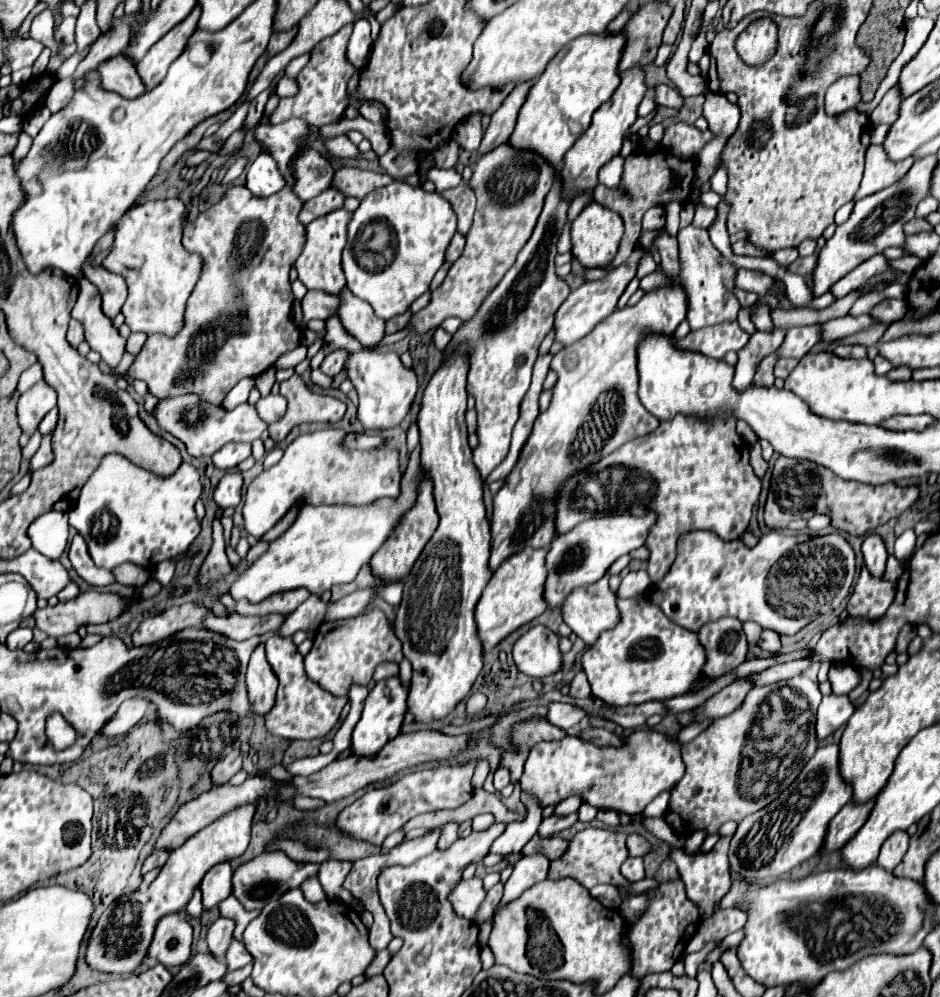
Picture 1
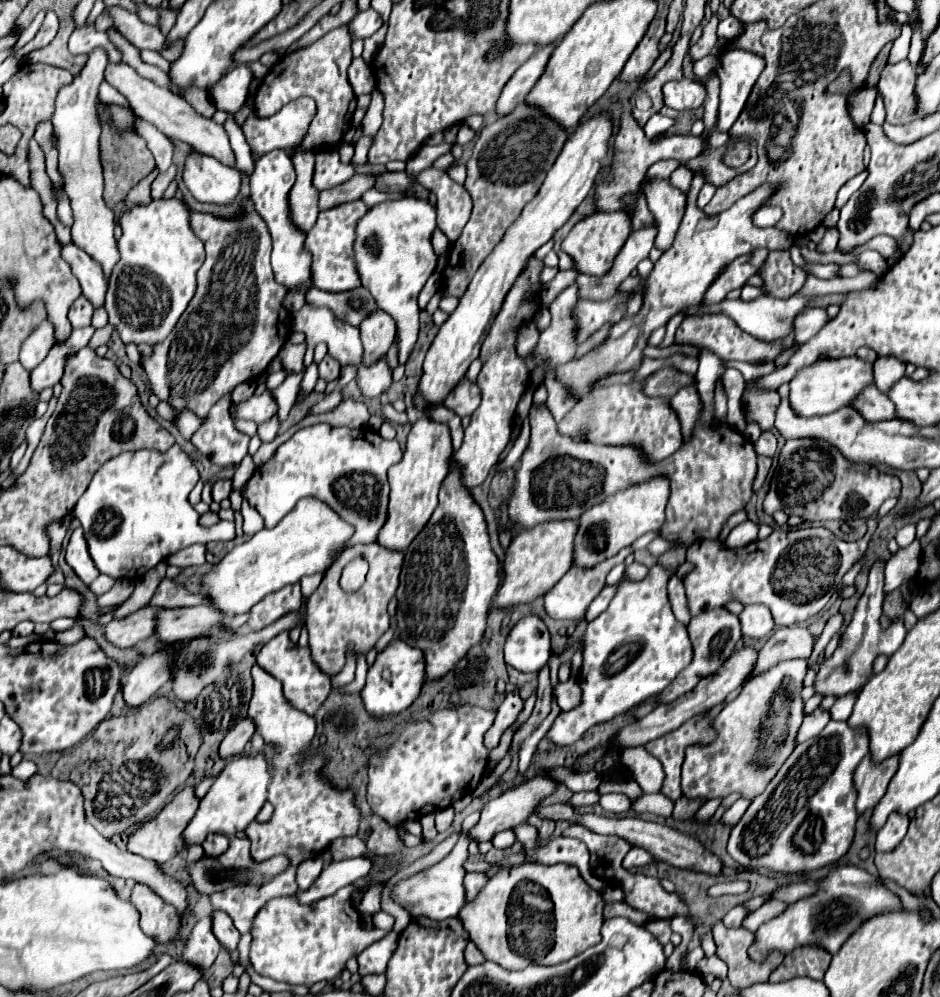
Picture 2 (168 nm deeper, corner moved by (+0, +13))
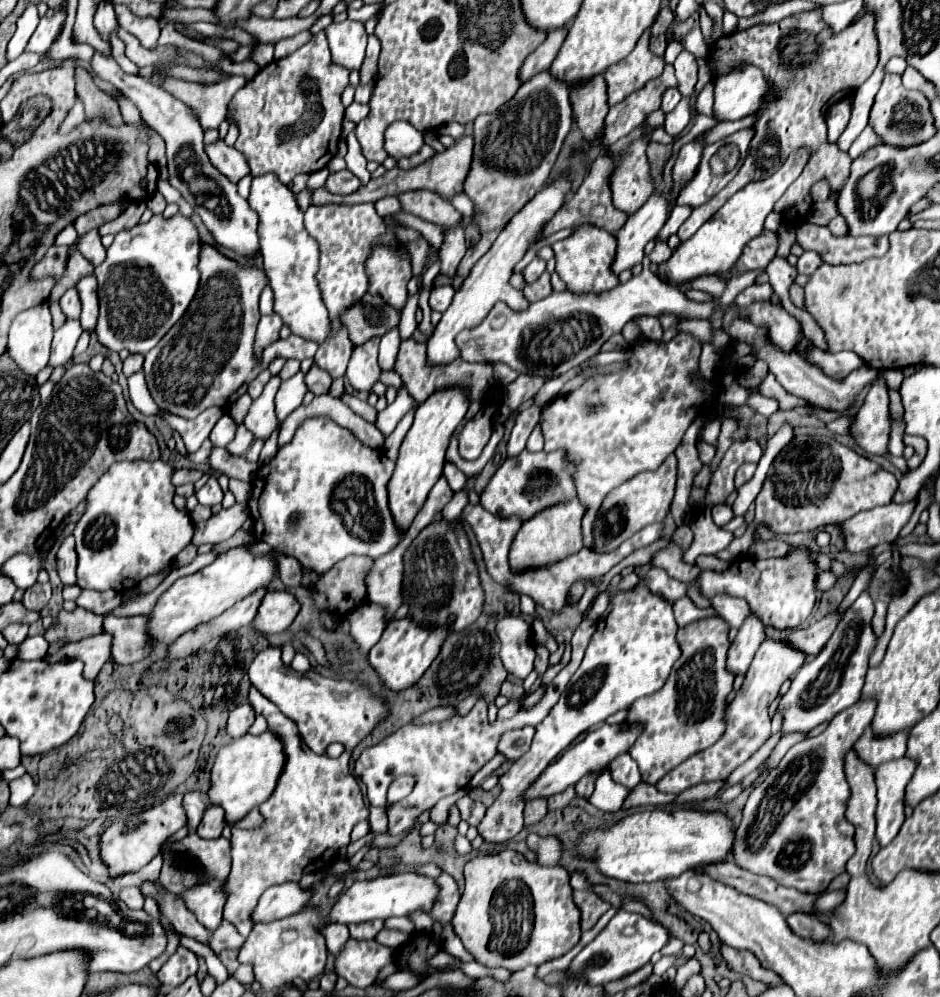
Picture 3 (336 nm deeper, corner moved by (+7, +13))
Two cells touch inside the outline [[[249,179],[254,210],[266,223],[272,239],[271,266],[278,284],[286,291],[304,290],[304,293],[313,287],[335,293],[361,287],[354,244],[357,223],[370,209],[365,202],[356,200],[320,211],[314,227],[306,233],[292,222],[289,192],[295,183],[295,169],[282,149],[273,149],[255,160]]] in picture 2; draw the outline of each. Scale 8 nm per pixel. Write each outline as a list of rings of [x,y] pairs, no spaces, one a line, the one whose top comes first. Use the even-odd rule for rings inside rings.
[[[273,149],[255,160],[255,168],[249,179],[254,210],[266,223],[272,239],[271,266],[276,282],[286,291],[309,292],[315,284],[312,281],[312,256],[305,247],[307,233],[293,224],[289,204],[289,192],[295,183],[292,159],[282,149]]]
[[[362,200],[340,204],[329,210],[322,210],[314,227],[307,233],[305,247],[312,256],[312,281],[315,288],[326,292],[346,292],[361,287],[362,281],[356,267],[355,231],[361,217],[368,213],[369,206]]]

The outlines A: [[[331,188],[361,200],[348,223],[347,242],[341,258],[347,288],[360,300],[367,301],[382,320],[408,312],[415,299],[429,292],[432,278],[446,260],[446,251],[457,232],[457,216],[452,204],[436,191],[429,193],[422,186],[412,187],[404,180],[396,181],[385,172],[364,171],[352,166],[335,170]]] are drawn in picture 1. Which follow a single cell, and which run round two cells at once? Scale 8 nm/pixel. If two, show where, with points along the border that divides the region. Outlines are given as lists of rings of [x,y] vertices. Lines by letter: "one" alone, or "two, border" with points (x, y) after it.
A: two, border (394, 180), (374, 188), (360, 199)

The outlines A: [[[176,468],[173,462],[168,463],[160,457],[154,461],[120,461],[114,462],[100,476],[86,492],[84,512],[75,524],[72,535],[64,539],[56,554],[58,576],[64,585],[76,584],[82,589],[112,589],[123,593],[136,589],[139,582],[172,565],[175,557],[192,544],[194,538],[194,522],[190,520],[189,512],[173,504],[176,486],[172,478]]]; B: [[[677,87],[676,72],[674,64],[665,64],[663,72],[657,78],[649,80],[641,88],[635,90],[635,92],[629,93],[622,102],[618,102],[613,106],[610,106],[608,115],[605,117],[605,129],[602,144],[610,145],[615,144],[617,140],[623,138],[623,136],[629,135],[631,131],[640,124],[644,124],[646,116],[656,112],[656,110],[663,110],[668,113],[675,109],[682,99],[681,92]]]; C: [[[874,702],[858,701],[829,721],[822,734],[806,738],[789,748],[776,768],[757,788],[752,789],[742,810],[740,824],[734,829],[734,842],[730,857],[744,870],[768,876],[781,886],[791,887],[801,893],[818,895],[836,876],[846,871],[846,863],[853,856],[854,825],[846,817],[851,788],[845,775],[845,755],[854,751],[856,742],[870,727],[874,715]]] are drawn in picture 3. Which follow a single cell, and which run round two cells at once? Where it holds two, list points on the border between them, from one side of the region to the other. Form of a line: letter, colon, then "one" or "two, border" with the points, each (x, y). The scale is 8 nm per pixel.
A: two, border (72, 534), (77, 554), (76, 583)
B: two, border (675, 87), (668, 87), (661, 94), (660, 108)
C: one

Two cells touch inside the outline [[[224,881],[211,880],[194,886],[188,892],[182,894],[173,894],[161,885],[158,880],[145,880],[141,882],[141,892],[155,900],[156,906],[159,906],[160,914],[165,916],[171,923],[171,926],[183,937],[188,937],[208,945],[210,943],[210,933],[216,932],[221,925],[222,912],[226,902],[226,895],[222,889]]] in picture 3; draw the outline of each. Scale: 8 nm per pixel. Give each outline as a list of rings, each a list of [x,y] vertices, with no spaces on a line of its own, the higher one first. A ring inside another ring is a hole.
[[[214,879],[180,894],[187,909],[196,916],[201,925],[209,930],[209,933],[216,932],[221,925],[226,902],[223,885],[224,881]]]
[[[145,880],[139,888],[144,896],[155,900],[160,914],[165,916],[183,937],[195,939],[205,945],[211,942],[209,930],[187,909],[182,896],[165,890],[158,880]]]

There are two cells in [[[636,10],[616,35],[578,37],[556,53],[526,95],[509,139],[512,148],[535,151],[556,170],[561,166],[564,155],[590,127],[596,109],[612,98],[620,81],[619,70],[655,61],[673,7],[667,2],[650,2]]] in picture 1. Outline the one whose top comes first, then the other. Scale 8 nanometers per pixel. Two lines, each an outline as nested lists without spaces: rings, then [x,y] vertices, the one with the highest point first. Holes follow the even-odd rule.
[[[650,2],[631,11],[631,17],[622,27],[624,47],[619,70],[642,67],[655,61],[658,48],[663,44],[663,31],[672,16],[673,7],[667,2]]]
[[[620,32],[616,35],[582,36],[564,46],[530,87],[509,145],[517,150],[535,151],[557,170],[567,151],[590,127],[596,109],[612,98],[618,87],[623,47],[624,37]]]

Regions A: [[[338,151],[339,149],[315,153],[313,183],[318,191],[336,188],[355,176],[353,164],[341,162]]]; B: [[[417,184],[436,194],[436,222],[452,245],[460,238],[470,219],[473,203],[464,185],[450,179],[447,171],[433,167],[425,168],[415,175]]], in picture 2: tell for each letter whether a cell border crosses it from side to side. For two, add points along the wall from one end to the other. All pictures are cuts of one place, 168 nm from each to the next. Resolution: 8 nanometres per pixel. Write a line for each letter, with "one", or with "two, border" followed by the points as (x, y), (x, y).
A: one
B: one

